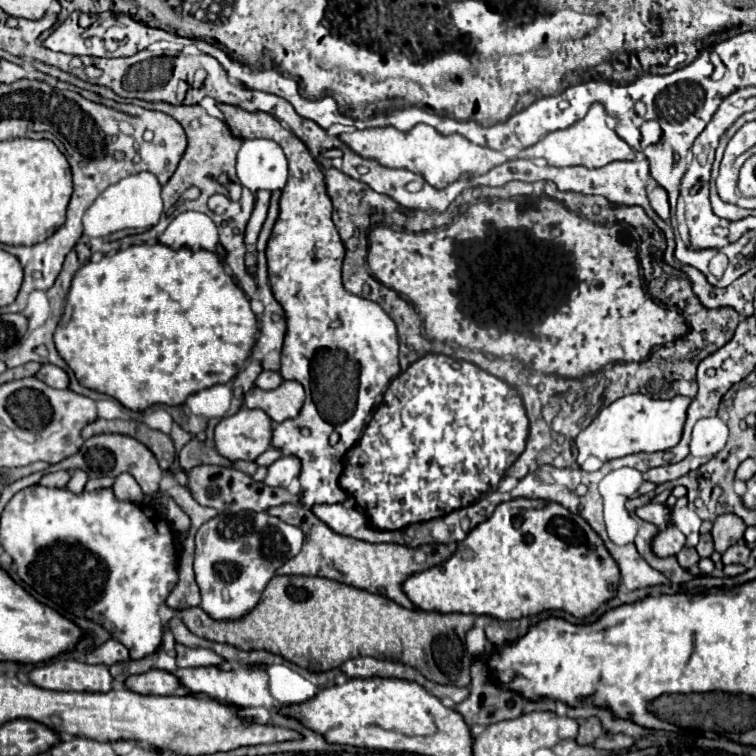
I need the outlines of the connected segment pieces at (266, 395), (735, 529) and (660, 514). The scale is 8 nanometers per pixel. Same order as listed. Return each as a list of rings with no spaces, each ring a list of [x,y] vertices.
[[[284,380],[274,390],[252,388],[244,394],[244,406],[264,410],[274,422],[284,422],[288,418],[296,418],[304,404],[304,388],[298,382]]]
[[[722,514],[714,520],[712,528],[712,538],[714,538],[714,548],[716,552],[726,552],[732,544],[742,540],[746,526],[736,514]]]
[[[646,504],[646,506],[636,508],[636,516],[646,522],[656,524],[658,528],[664,528],[666,520],[670,516],[670,508],[666,508],[664,504]]]

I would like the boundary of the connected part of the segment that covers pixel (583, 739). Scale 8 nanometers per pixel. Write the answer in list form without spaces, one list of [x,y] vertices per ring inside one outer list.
[[[590,718],[590,720],[582,720],[580,722],[580,730],[578,730],[578,736],[576,736],[576,742],[580,746],[590,746],[598,736],[602,734],[602,726],[596,718]]]

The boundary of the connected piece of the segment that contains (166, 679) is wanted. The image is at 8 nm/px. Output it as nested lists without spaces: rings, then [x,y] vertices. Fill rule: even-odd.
[[[148,670],[146,674],[140,676],[130,676],[126,680],[126,686],[138,694],[160,694],[160,696],[170,696],[174,694],[182,684],[176,680],[174,674],[164,672],[164,670]]]

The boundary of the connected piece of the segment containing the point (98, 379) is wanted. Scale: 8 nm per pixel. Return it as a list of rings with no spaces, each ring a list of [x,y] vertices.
[[[142,244],[106,254],[100,262],[86,262],[74,274],[54,344],[80,384],[116,398],[128,410],[142,412],[156,404],[180,406],[192,392],[228,384],[248,360],[256,332],[256,314],[240,286],[224,272],[218,254]]]

